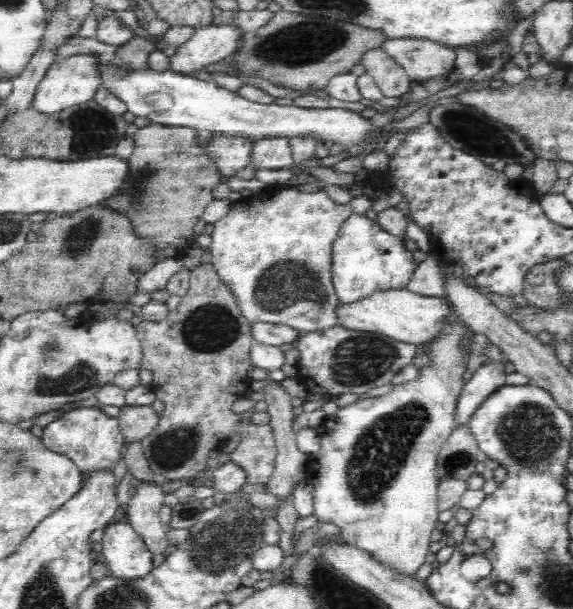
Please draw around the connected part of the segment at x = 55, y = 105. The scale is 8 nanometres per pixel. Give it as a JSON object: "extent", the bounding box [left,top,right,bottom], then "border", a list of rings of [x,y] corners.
{"extent":[31,53,101,112],"border":[[[80,53],[57,59],[48,67],[44,78],[39,82],[31,107],[38,112],[60,112],[64,108],[84,104],[101,87],[101,56],[95,53]]]}

